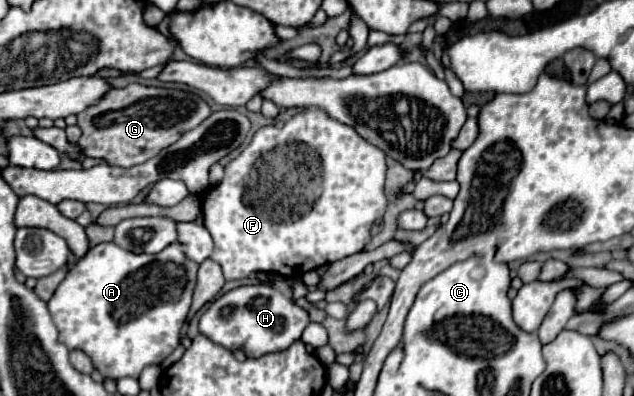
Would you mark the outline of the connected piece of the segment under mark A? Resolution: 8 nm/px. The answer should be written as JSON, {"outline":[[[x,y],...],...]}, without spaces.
{"outline":[[[115,242],[91,246],[87,254],[67,272],[65,280],[57,286],[55,294],[47,302],[49,314],[59,330],[57,340],[69,350],[85,352],[93,360],[95,370],[99,370],[105,378],[139,378],[143,368],[161,364],[177,348],[177,336],[187,322],[191,298],[197,286],[197,270],[199,264],[185,254],[185,244],[181,242],[169,244],[155,256],[147,256],[145,252],[127,252]]]}

